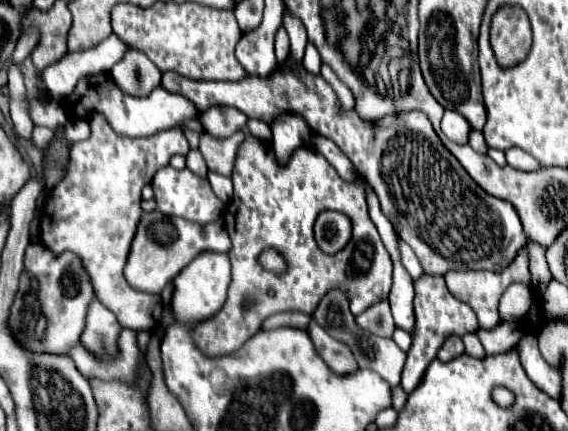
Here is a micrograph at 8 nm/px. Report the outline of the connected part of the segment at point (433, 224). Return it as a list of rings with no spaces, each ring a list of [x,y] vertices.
[[[290,56],[278,64],[278,68],[266,76],[248,76],[240,82],[200,82],[182,78],[178,72],[164,72],[162,86],[186,94],[200,112],[212,106],[232,106],[244,112],[248,118],[264,120],[268,126],[280,114],[296,114],[306,120],[312,132],[330,138],[340,150],[350,158],[354,168],[362,174],[362,178],[372,186],[380,200],[380,208],[384,216],[394,224],[396,234],[414,250],[426,274],[444,276],[450,270],[500,270],[506,268],[518,252],[526,246],[526,234],[522,230],[520,218],[514,206],[506,200],[498,200],[486,194],[462,168],[462,164],[446,150],[434,132],[428,116],[420,110],[398,112],[392,116],[384,116],[378,120],[362,120],[356,110],[343,110],[336,98],[336,92],[324,82],[322,76],[306,72],[306,68],[292,60]]]

